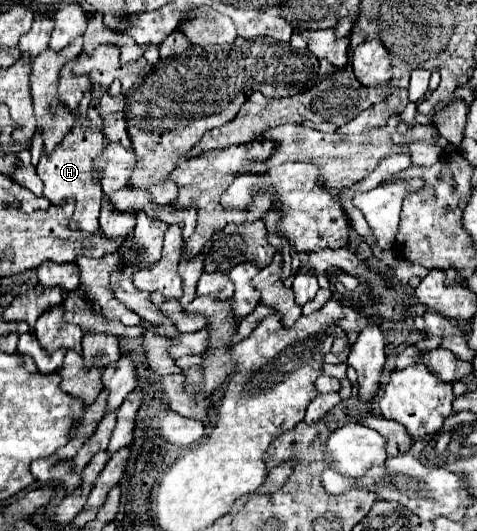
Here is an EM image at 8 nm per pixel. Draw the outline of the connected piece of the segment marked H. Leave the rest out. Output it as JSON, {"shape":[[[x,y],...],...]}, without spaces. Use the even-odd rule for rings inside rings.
{"shape":[[[93,99],[93,103],[89,105],[87,111],[87,121],[77,121],[77,127],[71,129],[71,133],[65,137],[65,141],[59,143],[59,149],[55,149],[55,153],[51,155],[41,155],[39,165],[37,165],[37,175],[41,177],[45,189],[43,189],[43,197],[47,197],[53,205],[61,205],[65,199],[73,197],[75,199],[75,215],[71,219],[71,229],[83,229],[87,233],[97,233],[99,231],[99,209],[101,209],[101,201],[103,201],[103,191],[99,189],[99,185],[93,183],[93,175],[95,167],[93,167],[93,157],[95,153],[99,153],[99,149],[103,149],[103,133],[101,133],[101,121],[99,121],[99,113],[97,113],[97,99]]]}

